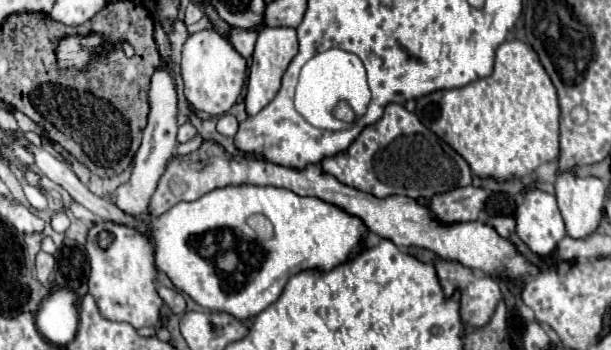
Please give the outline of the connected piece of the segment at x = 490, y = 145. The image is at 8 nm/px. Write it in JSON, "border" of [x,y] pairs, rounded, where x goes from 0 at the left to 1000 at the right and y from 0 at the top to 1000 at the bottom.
{"border":[[[828,117],[812,140],[812,186],[802,220],[766,237],[753,254],[710,260],[681,289],[681,329],[687,351],[727,397],[746,437],[753,437],[782,506],[809,506],[828,517],[835,506],[858,506],[884,466],[907,460],[915,443],[917,306],[910,254],[890,203],[877,146],[858,117]]]}

